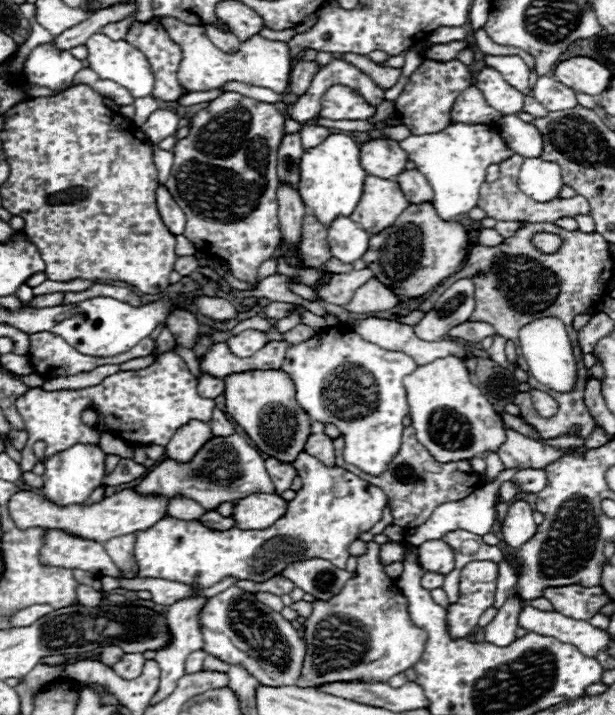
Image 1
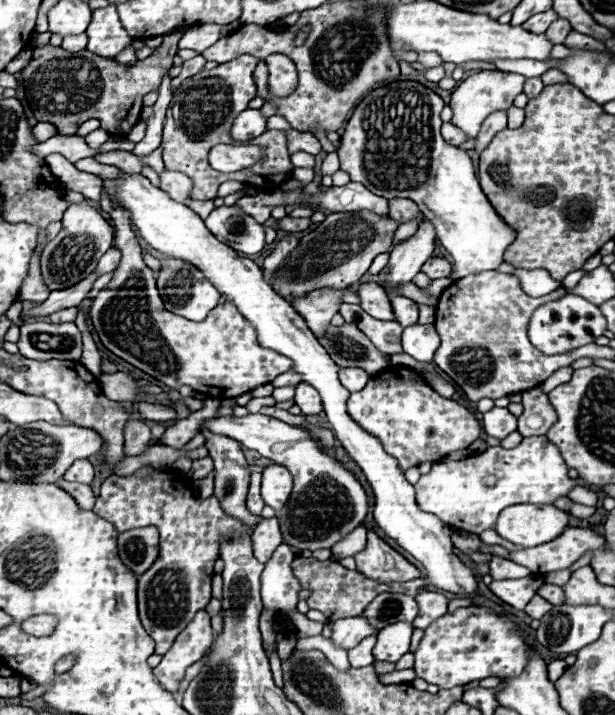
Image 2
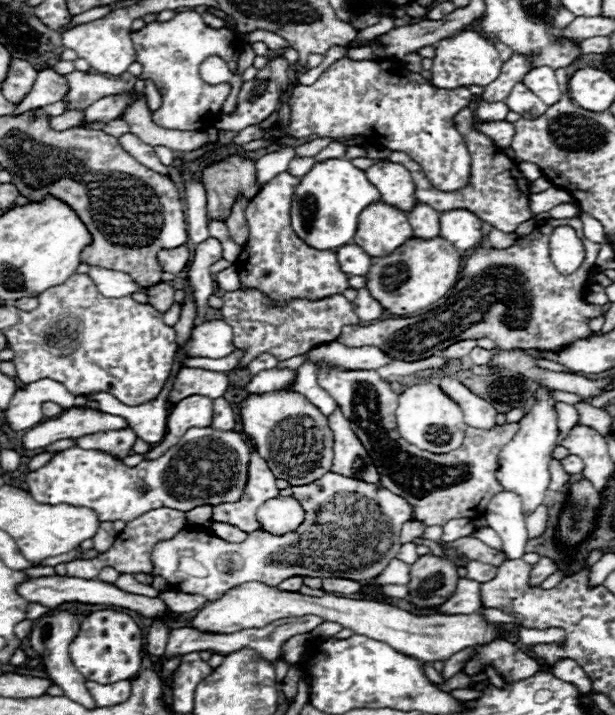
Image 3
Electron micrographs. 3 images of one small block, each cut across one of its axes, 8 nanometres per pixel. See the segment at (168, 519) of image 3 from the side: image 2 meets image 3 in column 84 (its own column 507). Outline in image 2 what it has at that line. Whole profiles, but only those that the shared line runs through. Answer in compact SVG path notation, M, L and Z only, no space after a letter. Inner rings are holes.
M492 556L490 574L492 574L494 580L506 580L506 578L526 578L532 572L528 572L528 568L516 564L512 560L506 560L506 558L500 558L500 556Z

